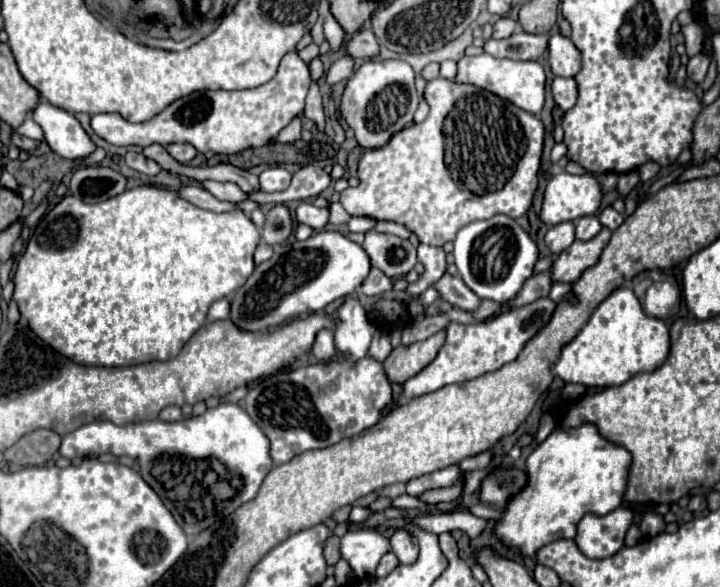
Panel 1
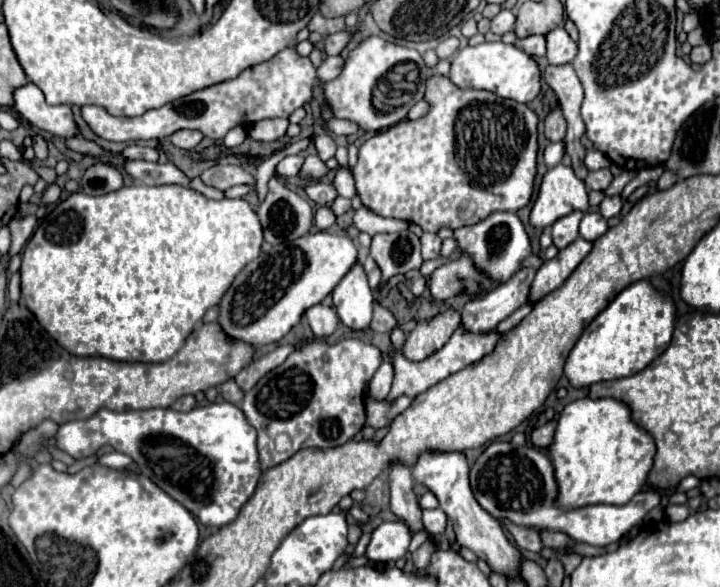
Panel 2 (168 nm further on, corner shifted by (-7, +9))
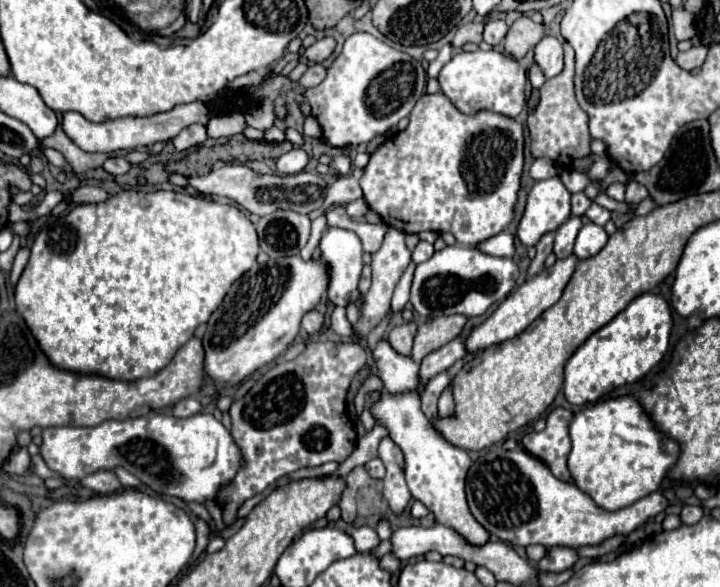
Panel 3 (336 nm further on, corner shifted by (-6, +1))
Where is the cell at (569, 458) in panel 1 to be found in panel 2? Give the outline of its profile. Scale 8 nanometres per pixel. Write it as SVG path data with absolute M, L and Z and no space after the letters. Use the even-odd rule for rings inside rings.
M580 398L560 414L554 442L548 448L558 484L556 506L584 508L592 504L626 504L642 490L656 446L652 436L636 426L624 402L612 398Z

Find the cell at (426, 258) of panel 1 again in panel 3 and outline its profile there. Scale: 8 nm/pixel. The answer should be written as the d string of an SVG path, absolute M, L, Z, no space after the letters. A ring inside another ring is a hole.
M419 242L417 246L415 246L415 250L413 250L413 262L415 264L419 264L419 262L423 262L423 260L429 260L431 256L433 256L433 244L429 244L429 242Z

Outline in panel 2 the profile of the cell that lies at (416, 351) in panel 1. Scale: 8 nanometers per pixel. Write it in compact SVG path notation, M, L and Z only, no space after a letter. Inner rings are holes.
M454 308L440 312L430 320L418 322L416 328L406 336L404 348L400 352L412 362L420 362L430 354L434 354L436 350L440 350L450 340L458 324L460 324L460 314Z

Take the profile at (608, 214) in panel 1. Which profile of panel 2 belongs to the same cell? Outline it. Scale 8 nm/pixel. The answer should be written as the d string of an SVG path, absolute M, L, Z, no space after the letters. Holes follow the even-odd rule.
M606 196L600 204L600 214L604 218L612 218L612 216L618 216L622 210L622 198L620 196Z

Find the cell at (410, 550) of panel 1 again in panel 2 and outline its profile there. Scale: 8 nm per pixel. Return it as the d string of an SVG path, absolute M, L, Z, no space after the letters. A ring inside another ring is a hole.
M390 466L390 510L410 528L412 534L424 530L422 508L412 492L412 476L408 466Z

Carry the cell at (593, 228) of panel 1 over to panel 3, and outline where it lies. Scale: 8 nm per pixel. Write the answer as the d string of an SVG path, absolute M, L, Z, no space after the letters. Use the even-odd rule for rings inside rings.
M587 222L579 230L579 236L577 236L573 254L575 254L577 260L587 260L587 258L595 256L605 244L607 244L607 232L603 230L603 226L597 226L597 224Z

